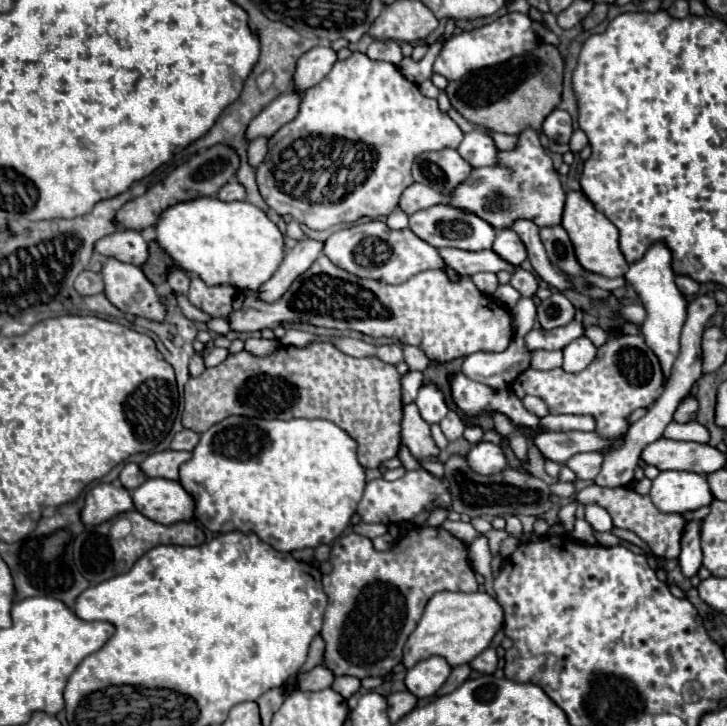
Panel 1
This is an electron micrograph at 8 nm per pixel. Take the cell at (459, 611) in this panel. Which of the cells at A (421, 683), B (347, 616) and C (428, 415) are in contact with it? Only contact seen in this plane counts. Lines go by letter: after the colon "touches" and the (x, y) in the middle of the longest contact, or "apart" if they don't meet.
A: touches (432, 656)
B: touches (423, 611)
C: apart

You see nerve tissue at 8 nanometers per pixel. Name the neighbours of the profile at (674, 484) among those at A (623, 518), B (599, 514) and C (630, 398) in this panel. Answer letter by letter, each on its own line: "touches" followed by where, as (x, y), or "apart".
A: touches (661, 510)
B: apart
C: apart

